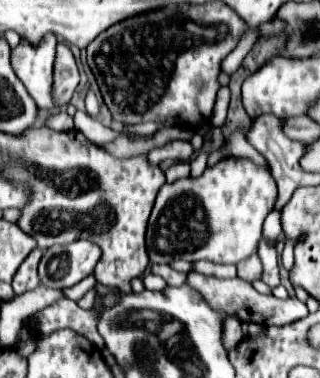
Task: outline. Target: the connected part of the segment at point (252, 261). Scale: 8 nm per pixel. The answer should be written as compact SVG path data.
M252 254L252 258L238 262L238 276L246 282L254 282L254 280L262 278L262 262L260 262L258 254Z

